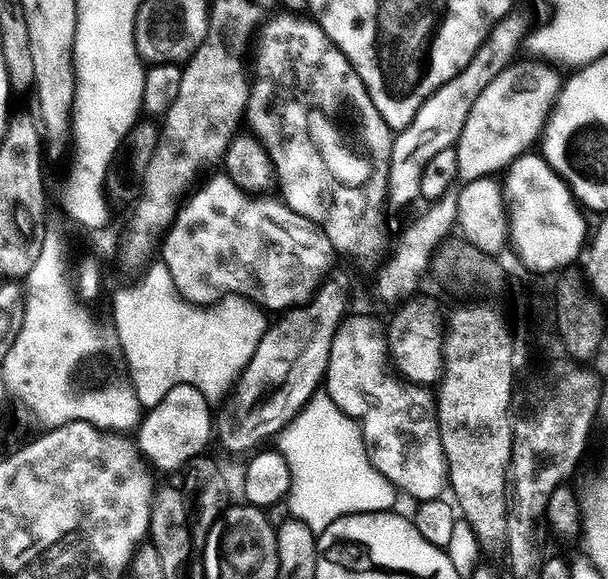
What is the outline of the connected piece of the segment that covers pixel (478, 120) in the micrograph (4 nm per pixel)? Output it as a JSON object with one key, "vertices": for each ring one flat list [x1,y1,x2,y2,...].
{"vertices":[[540,58,521,59,501,70,498,78,478,94,474,106,470,106,470,114,466,118,466,126,462,126,462,134,455,142,456,157,458,158,458,177,461,181,477,180,483,176,495,177,504,169,524,155,533,147,532,143,541,139,544,125,548,123,548,115,556,105,556,99,562,87,562,76,555,72,551,63]]}

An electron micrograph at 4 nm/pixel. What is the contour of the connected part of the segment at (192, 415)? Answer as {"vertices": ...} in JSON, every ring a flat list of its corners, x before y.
{"vertices":[[179,384,170,389,158,406,143,413,140,433,135,433,134,439,144,459,157,469,176,468,180,463,181,467,185,462,196,459,205,451,208,438,211,439,214,434,214,412,208,408,211,408,210,401,194,386]]}

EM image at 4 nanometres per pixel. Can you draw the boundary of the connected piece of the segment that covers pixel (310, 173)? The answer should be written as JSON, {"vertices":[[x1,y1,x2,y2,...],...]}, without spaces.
{"vertices":[[280,10,277,16,269,15,260,24,258,35,254,40,254,50,256,46,256,57,250,60,250,83,248,86,248,106,246,109,247,131,251,133,260,145,270,154,270,162,276,171,276,184,278,185,279,195,284,203,290,206,302,218,314,222,330,238,333,249,341,257,348,258,350,253,356,252,356,240,352,236,376,236,380,232,380,215,386,212,386,201,388,200,388,159,392,149,393,129,386,126,386,122,378,114,374,102,370,102,370,94,366,94,366,86,362,86,362,78,350,66,346,54,338,50,338,46,331,40,322,29,317,26,315,20,304,14,297,14,287,10]]}

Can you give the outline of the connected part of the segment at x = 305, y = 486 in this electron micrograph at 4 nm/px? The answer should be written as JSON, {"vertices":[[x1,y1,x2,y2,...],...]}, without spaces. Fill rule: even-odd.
{"vertices":[[324,390,316,391,288,421,279,440,278,451,289,468,289,513,304,520,312,532,318,534,330,522,355,512,386,512,395,505,397,489,371,464,361,425,343,413]]}

